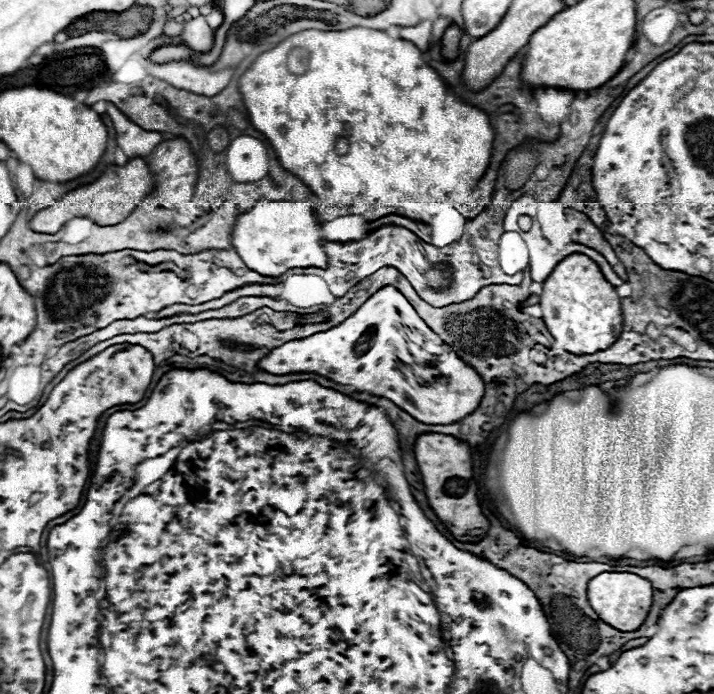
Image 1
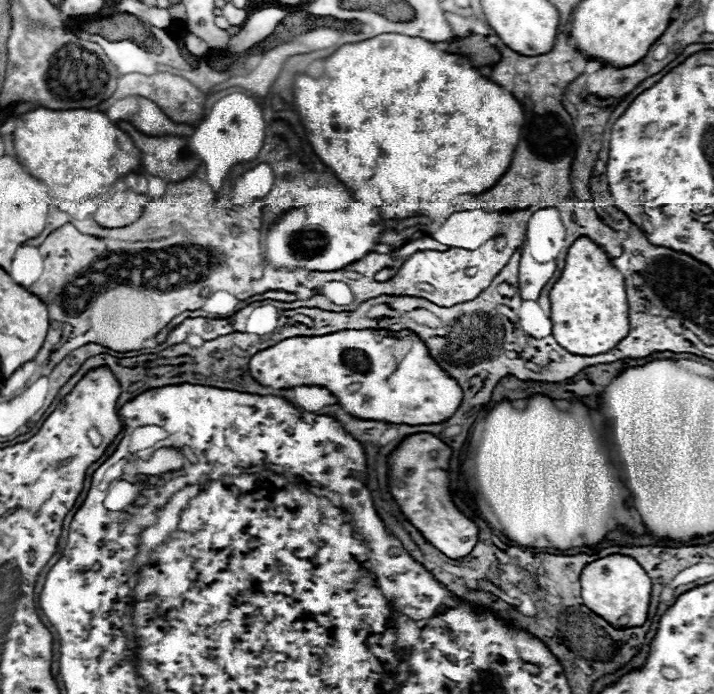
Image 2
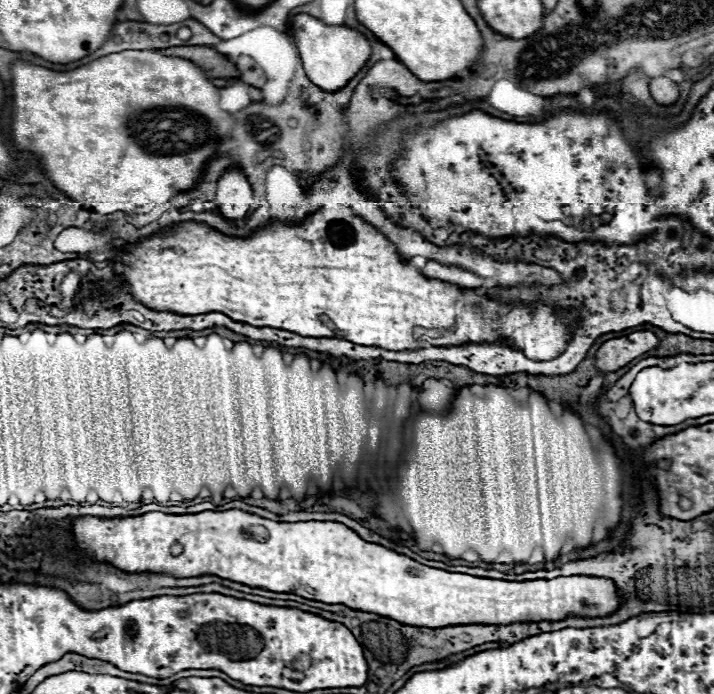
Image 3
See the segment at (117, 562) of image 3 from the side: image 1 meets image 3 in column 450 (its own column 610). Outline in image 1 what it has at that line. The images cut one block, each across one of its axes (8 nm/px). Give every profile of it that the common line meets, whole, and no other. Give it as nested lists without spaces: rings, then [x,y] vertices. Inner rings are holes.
[[[602,572],[588,582],[588,602],[592,610],[610,624],[612,628],[620,628],[622,632],[634,632],[640,628],[652,608],[652,586],[646,578],[640,578],[630,572]]]

